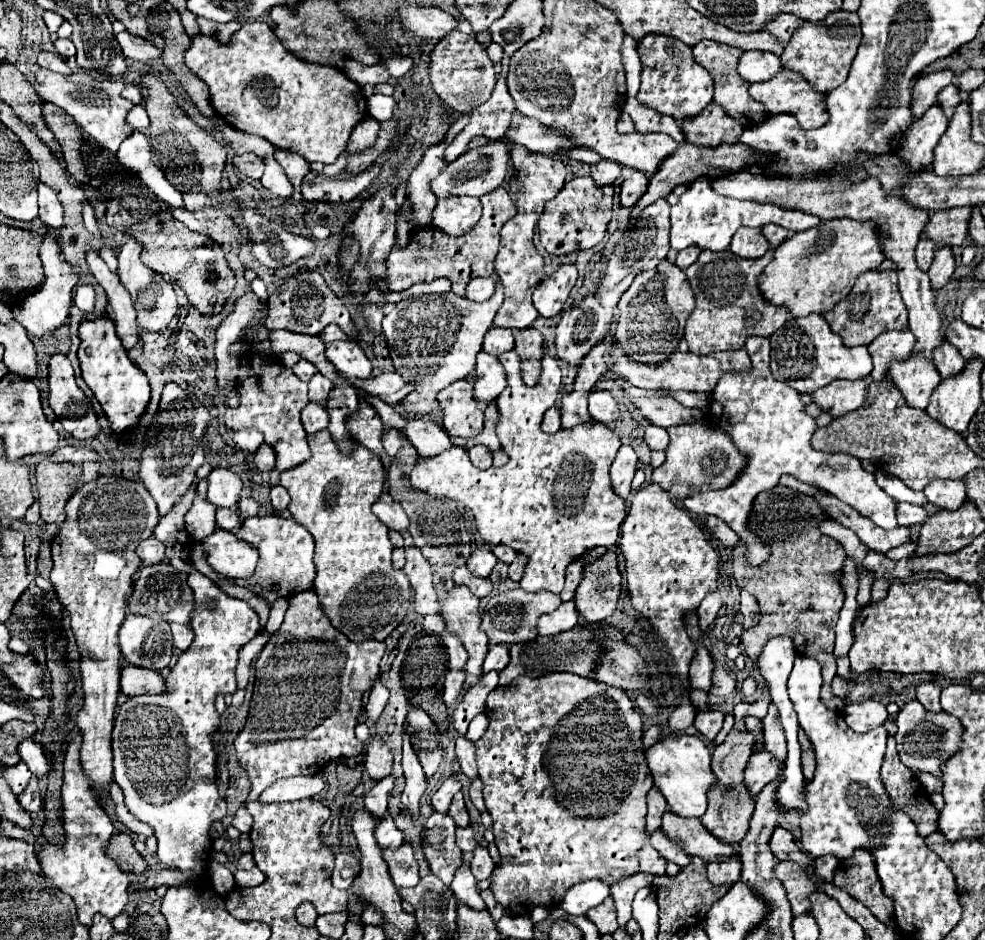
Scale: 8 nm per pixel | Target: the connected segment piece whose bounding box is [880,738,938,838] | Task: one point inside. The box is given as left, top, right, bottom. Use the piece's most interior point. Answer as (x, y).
(907, 794)

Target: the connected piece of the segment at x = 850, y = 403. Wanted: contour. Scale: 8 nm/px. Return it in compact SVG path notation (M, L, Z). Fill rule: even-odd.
M834 380L830 386L816 390L812 394L812 402L828 412L832 418L840 418L856 408L860 408L866 400L866 380Z

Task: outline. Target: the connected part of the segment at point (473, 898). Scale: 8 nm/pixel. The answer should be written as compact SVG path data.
M464 862L464 864L456 870L450 888L452 888L452 892L456 894L458 902L464 902L464 904L468 904L468 906L474 908L474 910L486 910L486 904L484 904L484 900L480 898L480 890L478 890L478 886L476 886L476 878L472 876L468 862Z

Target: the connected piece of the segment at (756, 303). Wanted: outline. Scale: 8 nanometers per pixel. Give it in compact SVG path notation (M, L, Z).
M704 250L698 256L694 266L686 270L686 280L696 298L696 308L686 322L686 334L684 334L690 352L712 354L712 352L740 350L744 348L746 338L750 336L768 338L782 324L786 324L788 310L766 302L756 286L760 272L766 268L770 260L772 260L772 250L756 260L740 258L730 250L724 252Z

